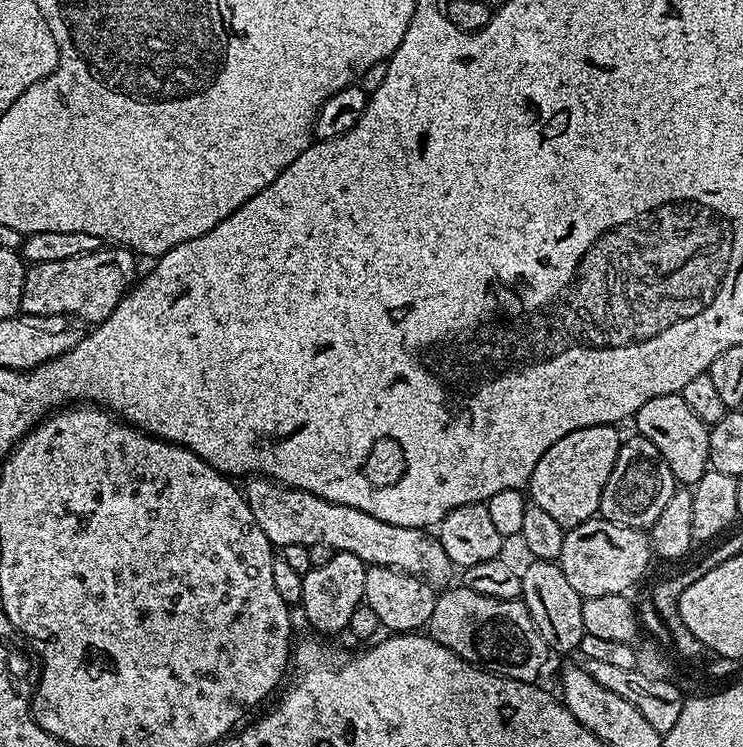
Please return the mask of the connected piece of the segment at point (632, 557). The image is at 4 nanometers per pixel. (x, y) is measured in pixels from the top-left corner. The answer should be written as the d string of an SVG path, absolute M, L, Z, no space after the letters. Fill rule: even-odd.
M593 518L567 529L558 563L570 586L581 598L627 593L644 576L648 563L654 560L652 542L647 531Z

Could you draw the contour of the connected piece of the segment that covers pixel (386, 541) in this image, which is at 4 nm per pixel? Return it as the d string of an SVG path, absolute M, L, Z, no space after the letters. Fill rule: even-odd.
M253 475L245 484L248 485L243 485L242 491L254 514L254 522L277 549L299 544L309 548L314 542L326 542L336 552L349 552L362 558L365 565L397 568L433 586L447 585L454 573L452 559L442 550L439 535L432 533L431 536L431 531L382 522L354 506L331 504L309 492L277 484L267 476Z

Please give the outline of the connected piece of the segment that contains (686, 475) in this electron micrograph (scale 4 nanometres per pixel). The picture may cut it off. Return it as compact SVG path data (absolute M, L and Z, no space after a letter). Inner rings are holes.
M662 394L662 398L650 398L636 411L634 423L636 423L635 431L639 433L639 435L645 436L647 440L654 442L654 446L658 446L658 454L662 454L666 466L670 466L674 478L681 485L694 486L698 481L700 481L702 474L709 471L709 425L704 424L702 418L698 418L698 414L694 414L694 410L690 410L690 406L686 406L683 395Z

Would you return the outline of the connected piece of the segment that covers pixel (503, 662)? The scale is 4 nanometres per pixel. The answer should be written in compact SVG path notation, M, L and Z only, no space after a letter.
M463 586L451 588L437 595L434 614L428 619L426 628L432 639L446 646L446 650L454 650L468 664L495 672L497 676L539 681L550 649L542 634L538 634L523 599L499 600L474 594L474 590Z

